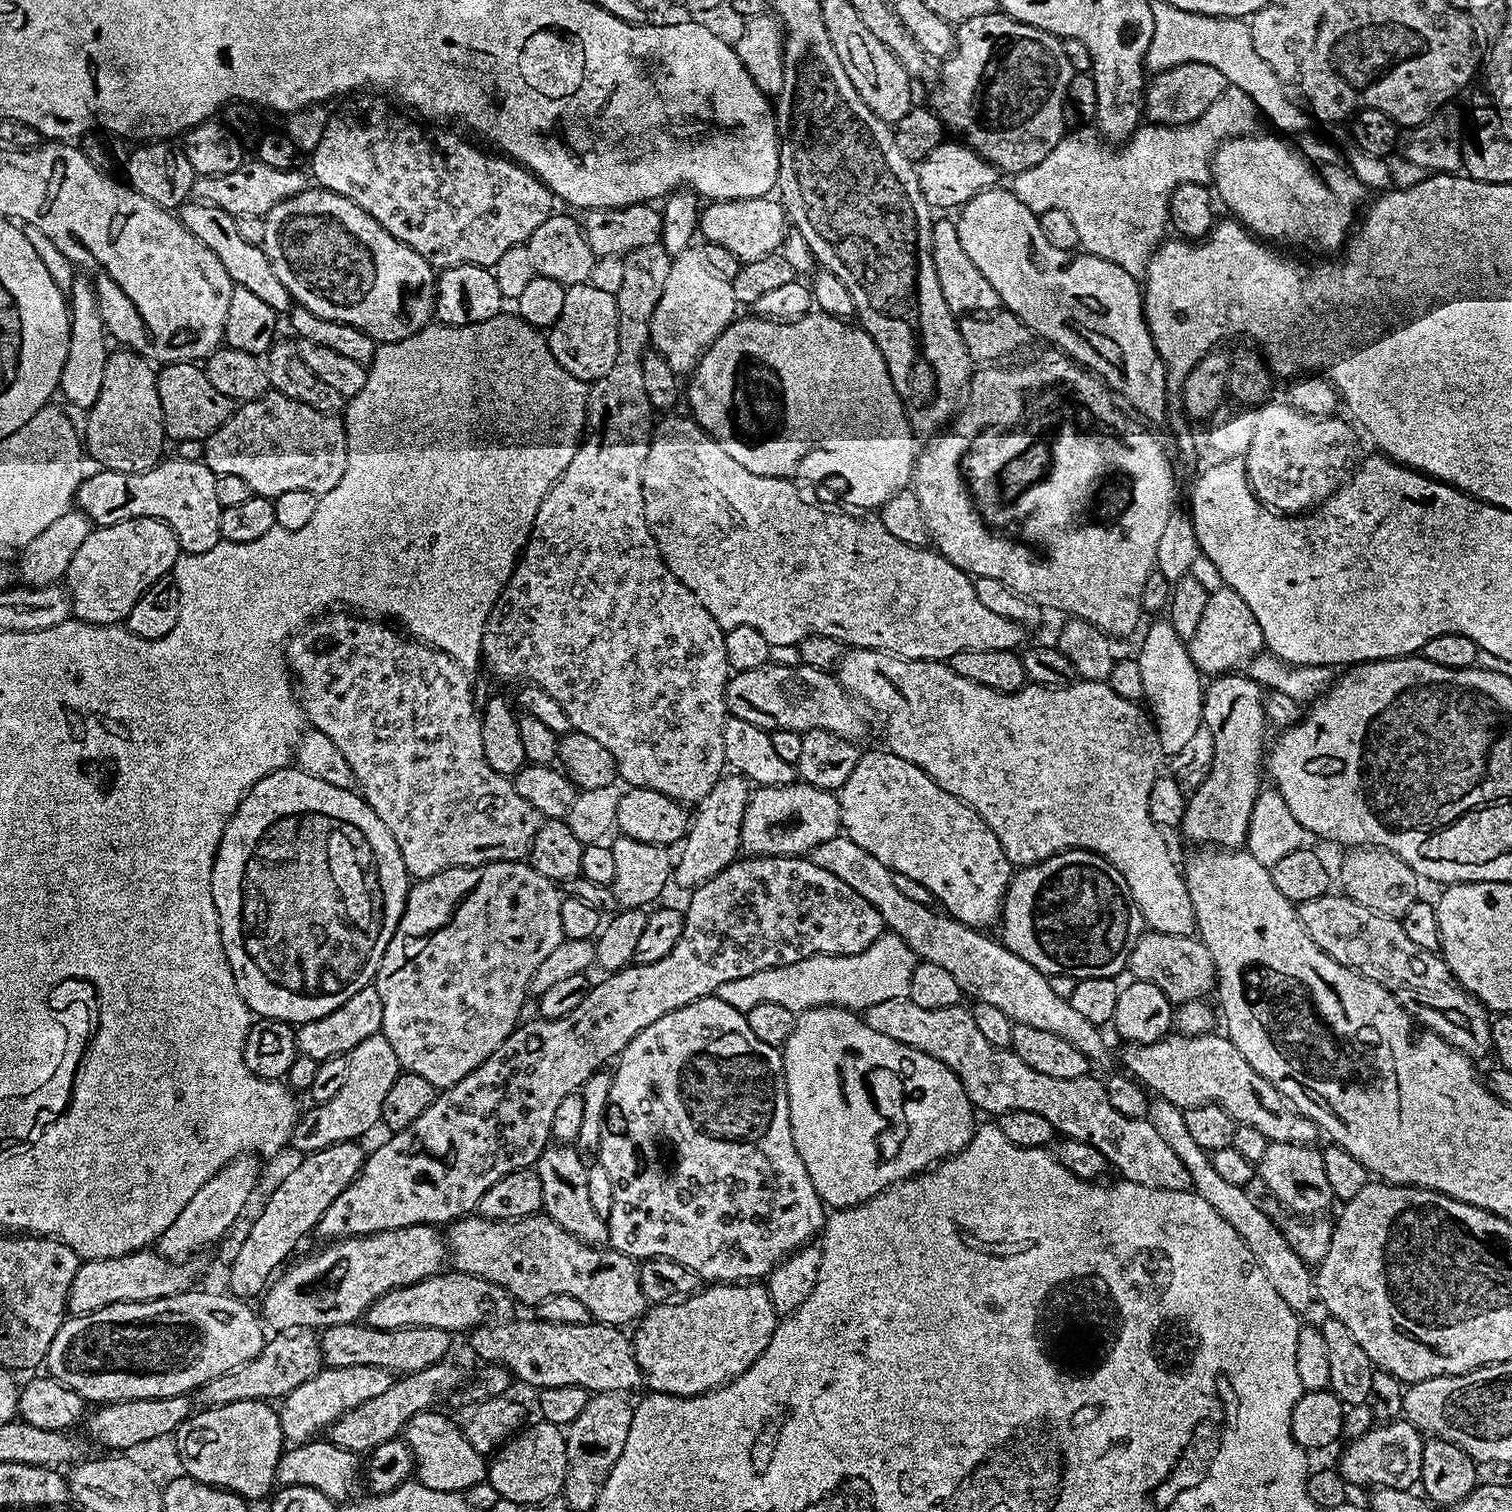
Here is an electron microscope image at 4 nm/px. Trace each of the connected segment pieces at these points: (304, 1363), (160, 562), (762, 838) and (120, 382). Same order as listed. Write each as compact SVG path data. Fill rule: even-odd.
M313 1329L280 1330L265 1339L264 1349L254 1358L250 1358L250 1362L230 1366L226 1374L218 1374L218 1378L210 1378L210 1382L201 1384L198 1395L200 1395L201 1405L209 1408L247 1400L272 1402L290 1394L294 1386L302 1386L302 1382L309 1380L314 1373L320 1371L321 1367L320 1342Z
M142 518L141 520L123 520L105 528L97 527L88 535L86 542L78 546L78 554L70 558L66 577L68 599L72 601L72 616L83 620L85 624L97 626L116 626L127 621L134 602L158 578L169 575L175 569L176 560L181 555L180 544L161 520Z
M803 782L757 787L745 806L740 843L748 854L799 856L834 838L841 828L840 802L831 791Z
M116 350L109 355L102 377L101 393L92 408L87 409L88 421L82 424L82 444L97 460L101 469L109 468L115 472L144 472L159 464L162 459L166 437L164 434L164 419L158 402L158 386L156 385L157 369L139 352L131 350Z

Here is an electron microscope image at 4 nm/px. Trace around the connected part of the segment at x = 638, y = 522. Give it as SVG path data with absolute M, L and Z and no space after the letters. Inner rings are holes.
M659 242L655 244L647 244L646 246L638 246L634 250L630 250L623 256L622 262L622 286L618 286L615 292L616 309L618 310L618 358L614 358L614 366L610 366L610 370L606 370L606 374L602 374L602 378L591 381L588 389L588 395L584 401L584 427L586 431L583 433L582 439L576 445L576 453L574 458L570 458L570 466L566 466L566 470L552 483L548 493L542 498L542 506L538 506L538 514L534 514L534 522L532 529L528 535L527 542L524 543L524 550L520 553L516 561L516 569L510 574L510 578L505 582L504 588L498 594L498 598L492 603L492 609L488 611L488 620L484 623L484 633L482 634L482 642L480 650L482 653L483 663L488 663L488 668L496 676L501 676L504 680L516 680L521 676L521 681L536 684L542 690L546 690L546 694L550 694L550 698L554 698L554 702L558 702L558 706L562 706L562 710L566 710L566 718L570 718L573 729L582 734L590 734L590 738L602 742L602 746L606 746L606 750L610 750L610 754L614 754L614 762L616 770L621 781L625 780L625 785L633 788L653 788L662 794L666 794L672 800L679 800L685 806L692 806L700 801L704 795L709 794L710 790L719 782L722 773L726 768L726 761L723 752L723 726L726 719L726 705L724 702L724 694L728 687L728 678L730 675L730 667L727 660L727 646L725 644L725 629L721 628L720 623L710 614L710 610L706 610L706 606L702 606L702 602L696 597L684 583L673 574L666 566L664 555L660 552L656 539L652 537L650 526L646 522L646 510L644 509L644 499L642 498L642 466L646 462L646 454L650 450L650 442L654 431L654 409L650 401L646 398L646 386L642 375L642 358L646 349L649 347L652 335L650 334L650 318L654 318L654 306L658 306L658 298L662 298L662 289L666 287L666 277L670 275L670 266L672 265L672 256L666 254L666 246Z

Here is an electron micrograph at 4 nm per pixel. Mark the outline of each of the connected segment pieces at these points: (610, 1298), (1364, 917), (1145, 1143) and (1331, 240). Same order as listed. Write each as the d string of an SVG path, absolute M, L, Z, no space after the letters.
M479 1214L462 1216L447 1225L446 1248L455 1271L486 1278L505 1288L513 1301L519 1303L521 1300L524 1304L535 1306L550 1298L550 1294L570 1294L570 1298L578 1298L578 1302L590 1310L593 1321L617 1326L639 1321L646 1311L642 1286L638 1282L640 1270L637 1261L631 1256L623 1256L611 1246L584 1244L543 1214L519 1216L516 1220L487 1220Z
M1329 894L1310 898L1298 906L1298 913L1302 926L1310 938L1326 955L1332 956L1334 962L1353 969L1361 976L1378 982L1390 995L1406 1009L1417 1025L1423 1026L1427 1031L1438 1034L1444 1041L1466 1053L1473 1058L1489 1055L1492 1046L1492 1025L1490 1023L1489 1009L1485 1008L1472 993L1466 991L1454 978L1454 974L1448 968L1443 955L1422 950L1406 934L1403 923L1394 917L1384 916L1381 913L1360 906L1345 894Z
M899 996L898 998L886 998L885 1001L874 1002L864 1008L862 1019L868 1023L870 1030L874 1030L878 1034L886 1034L886 1038L894 1038L894 1042L902 1042L914 1050L922 1050L924 1054L930 1054L930 1058L938 1058L938 1062L942 1062L947 1066L962 1082L962 1086L966 1090L968 1100L972 1103L973 1109L980 1111L981 1108L984 1112L992 1112L991 1114L1009 1112L1010 1110L1034 1110L1034 1114L1042 1114L1042 1118L1047 1118L1047 1120L1049 1120L1056 1128L1057 1133L1069 1136L1075 1140L1081 1140L1082 1142L1090 1142L1090 1146L1094 1146L1094 1150L1102 1150L1102 1154L1107 1158L1109 1165L1111 1165L1113 1169L1117 1168L1117 1170L1124 1175L1121 1177L1123 1177L1125 1181L1133 1184L1141 1184L1147 1188L1161 1188L1162 1190L1174 1190L1175 1192L1189 1191L1192 1179L1186 1170L1186 1166L1178 1160L1178 1154L1174 1154L1174 1150L1162 1140L1162 1134L1158 1134L1158 1130L1152 1125L1151 1120L1147 1118L1143 1120L1139 1120L1138 1118L1126 1118L1126 1114L1118 1114L1118 1110L1114 1110L1114 1106L1110 1106L1110 1102L1107 1098L1100 1098L1100 1096L1098 1096L1098 1094L1102 1094L1102 1089L1104 1088L1103 1079L1098 1078L1098 1080L1095 1080L1095 1075L1092 1074L1083 1076L1082 1078L1050 1078L1050 1074L1042 1074L1038 1070L1026 1066L1026 1062L1022 1062L1022 1058L1018 1058L1015 1052L1008 1048L995 1048L993 1044L986 1042L986 1038L979 1032L978 1026L974 1026L974 1018L967 1007L957 1006L954 1008L939 1008L938 1010L932 1010L926 1006L918 1006L918 1002L909 1000L907 996Z
M1284 134L1260 135L1230 136L1216 148L1212 155L1210 184L1219 203L1221 200L1253 236L1273 245L1309 244L1312 248L1343 249L1358 220L1356 207L1366 195L1364 181L1349 167L1345 157L1344 160L1340 157L1338 149L1316 136L1308 136L1312 134L1300 134L1295 138Z

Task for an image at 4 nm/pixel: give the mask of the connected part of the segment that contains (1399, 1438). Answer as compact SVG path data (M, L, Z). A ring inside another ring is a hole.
M1404 1418L1377 1423L1370 1431L1355 1437L1340 1456L1338 1471L1349 1485L1372 1484L1385 1488L1411 1489L1419 1485L1425 1437L1415 1424Z

